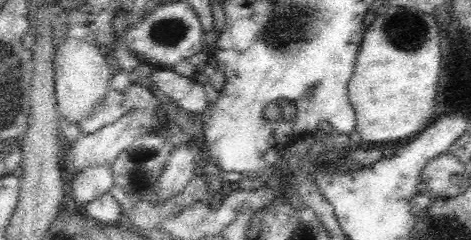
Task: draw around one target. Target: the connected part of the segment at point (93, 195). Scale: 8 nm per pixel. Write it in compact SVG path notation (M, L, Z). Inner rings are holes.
M110 165L88 167L73 177L74 201L77 210L82 210L99 199L115 185Z

